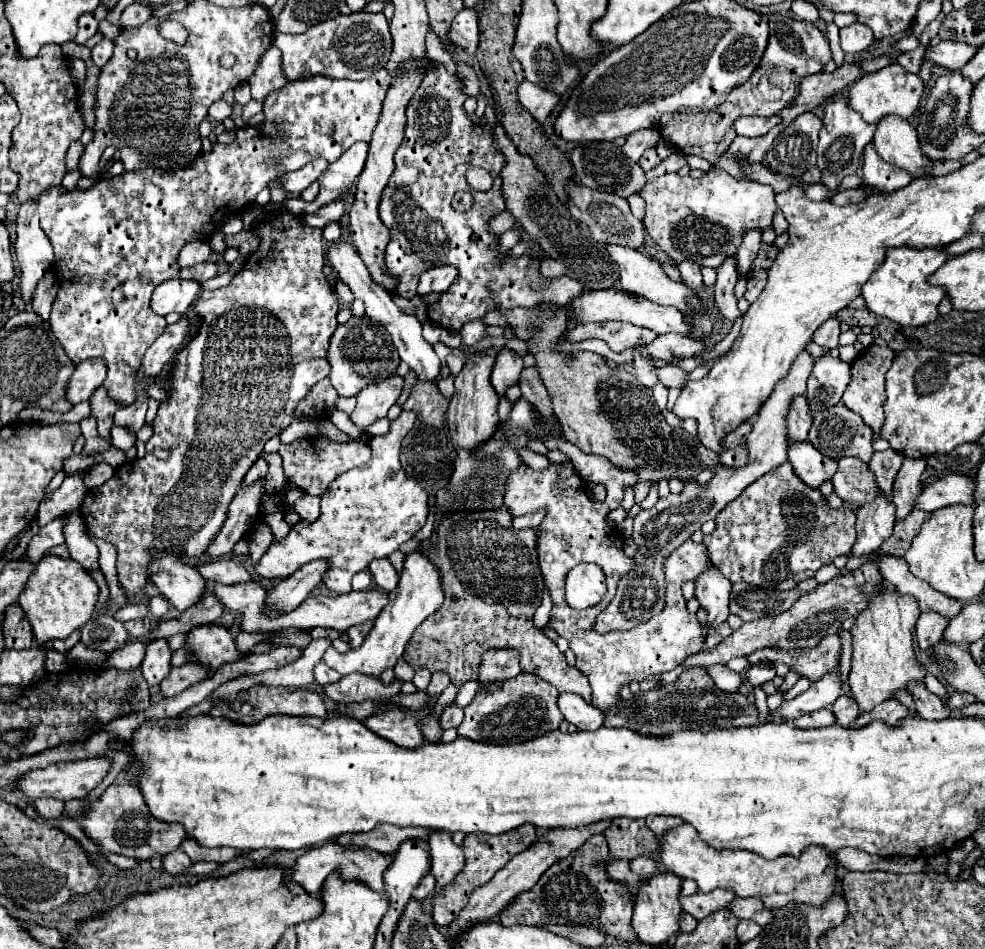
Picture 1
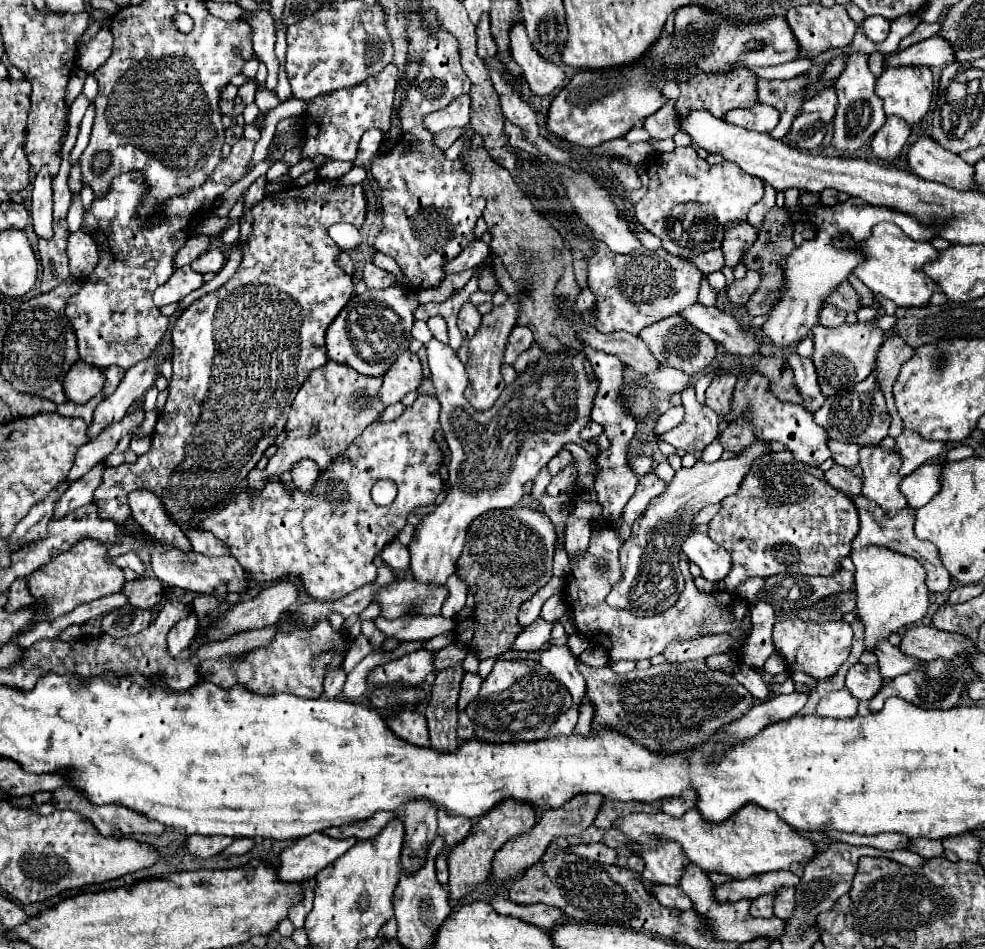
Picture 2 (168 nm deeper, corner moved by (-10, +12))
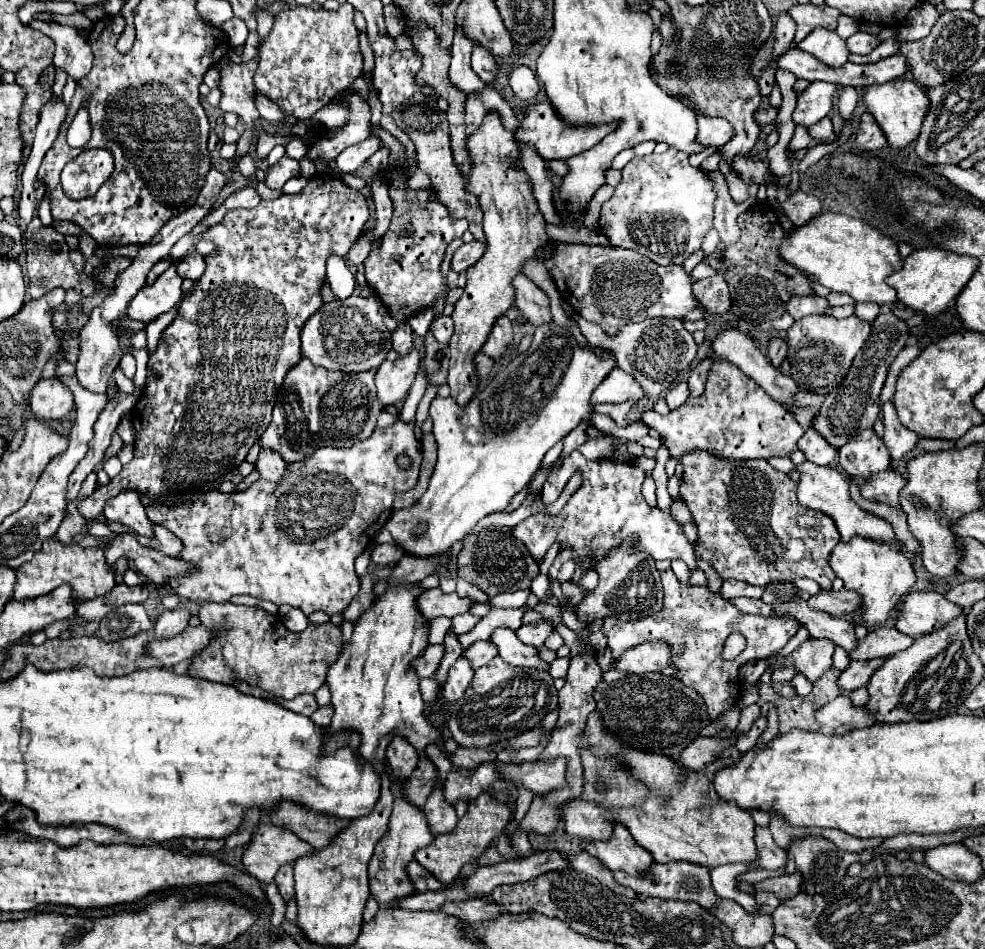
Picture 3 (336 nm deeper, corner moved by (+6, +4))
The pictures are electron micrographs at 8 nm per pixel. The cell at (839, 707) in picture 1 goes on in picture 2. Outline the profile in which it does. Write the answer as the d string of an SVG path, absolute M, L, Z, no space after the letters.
M856 663L850 667L846 675L846 689L858 699L858 701L870 701L882 687L882 677L878 673L878 665L862 665Z

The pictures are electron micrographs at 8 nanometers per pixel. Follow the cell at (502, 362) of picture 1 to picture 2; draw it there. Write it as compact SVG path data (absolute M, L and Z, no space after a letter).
M516 325L510 333L510 339L508 339L508 347L506 347L506 353L504 353L504 365L512 365L520 353L528 351L530 345L532 345L532 331L528 327L520 327Z

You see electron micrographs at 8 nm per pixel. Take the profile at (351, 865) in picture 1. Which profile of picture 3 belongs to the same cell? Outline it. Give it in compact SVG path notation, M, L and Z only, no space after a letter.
M260 821L252 841L242 853L242 865L252 877L268 885L282 865L294 863L300 855L308 853L312 853L312 847L302 839L296 839L296 835L270 821Z

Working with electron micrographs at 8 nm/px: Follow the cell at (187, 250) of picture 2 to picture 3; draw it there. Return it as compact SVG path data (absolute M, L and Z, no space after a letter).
M164 257L164 259L160 259L152 269L150 269L150 273L148 273L148 277L146 277L146 285L152 285L156 279L158 279L158 275L164 271L164 269L168 269L172 265L172 261L170 261L170 257Z

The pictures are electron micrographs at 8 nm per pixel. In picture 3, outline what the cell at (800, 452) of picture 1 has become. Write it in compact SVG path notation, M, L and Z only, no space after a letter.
M714 361L708 373L708 381L704 387L704 393L700 397L688 397L678 409L672 409L668 415L660 415L656 411L644 411L642 421L656 429L660 437L664 439L670 457L680 459L686 453L692 451L708 451L710 455L718 459L728 461L746 461L746 459L770 459L774 457L788 457L792 451L798 449L798 439L804 435L804 429L798 425L794 415L784 409L780 403L776 403L752 377L744 375L736 365L728 361Z

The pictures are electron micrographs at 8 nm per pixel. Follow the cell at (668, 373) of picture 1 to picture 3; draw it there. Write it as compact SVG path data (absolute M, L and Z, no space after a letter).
M522 273L516 275L512 281L512 287L516 293L514 303L528 321L532 321L538 327L540 323L548 323L552 319L546 293L540 287L536 287L526 275Z

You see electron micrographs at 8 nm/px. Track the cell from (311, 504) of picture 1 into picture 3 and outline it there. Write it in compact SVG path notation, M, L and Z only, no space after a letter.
M262 449L258 455L258 461L256 461L256 469L266 481L276 483L284 475L286 463L284 463L284 459L280 459L280 455L276 455L276 451Z

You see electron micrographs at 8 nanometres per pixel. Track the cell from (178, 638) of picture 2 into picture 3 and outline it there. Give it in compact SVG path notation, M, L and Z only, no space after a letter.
M174 609L174 611L164 611L154 629L154 639L170 639L180 635L188 627L190 613L186 609Z

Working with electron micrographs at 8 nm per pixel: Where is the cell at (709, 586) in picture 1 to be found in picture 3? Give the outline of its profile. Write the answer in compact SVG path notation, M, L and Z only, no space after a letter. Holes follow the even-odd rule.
M572 453L564 459L562 467L546 479L542 495L540 495L542 501L546 505L554 503L560 497L562 489L566 487L568 479L576 471L582 473L582 485L568 499L568 503L564 505L564 509L558 515L548 515L544 511L540 511L540 513L530 515L528 519L524 519L522 523L518 523L512 529L512 535L528 547L528 551L536 563L542 563L546 557L546 551L554 543L560 543L562 549L570 547L574 551L574 555L578 557L576 565L580 569L588 569L588 567L600 563L600 559L604 559L610 551L614 551L624 539L634 537L634 545L630 547L630 551L634 551L634 553L644 551L644 553L652 555L656 561L682 559L682 561L686 561L686 565L690 569L696 569L692 543L682 533L680 523L676 523L670 513L660 511L658 507L650 507L644 501L640 489L642 489L646 475L636 463L626 463L626 461L616 463L610 459L588 461L580 453ZM586 557L592 557L590 565L582 563L582 559L586 559Z

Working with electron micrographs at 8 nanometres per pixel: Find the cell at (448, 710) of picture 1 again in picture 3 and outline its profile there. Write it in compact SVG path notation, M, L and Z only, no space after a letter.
M460 657L450 669L448 669L448 679L442 687L442 695L448 703L456 703L464 691L468 689L470 681L474 677L474 669L466 657Z

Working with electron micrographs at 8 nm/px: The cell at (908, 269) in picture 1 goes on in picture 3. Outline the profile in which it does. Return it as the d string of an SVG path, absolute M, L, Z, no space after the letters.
M820 213L808 223L794 227L788 235L784 235L778 247L778 255L786 263L802 271L806 277L816 279L820 285L832 291L844 291L852 295L856 303L896 303L896 291L886 285L886 277L890 269L902 267L898 247L890 237L884 237L880 231L876 231L862 219L854 219L844 213Z

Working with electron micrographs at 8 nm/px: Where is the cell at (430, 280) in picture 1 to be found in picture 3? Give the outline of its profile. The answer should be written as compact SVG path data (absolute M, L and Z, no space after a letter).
M470 241L470 243L464 243L452 257L452 269L454 271L466 271L468 267L472 267L486 251L486 243L482 241Z

